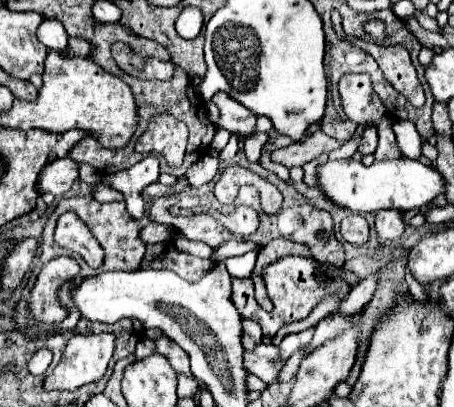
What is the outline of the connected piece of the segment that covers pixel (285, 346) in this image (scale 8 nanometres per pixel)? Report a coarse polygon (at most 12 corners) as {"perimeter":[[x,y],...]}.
{"perimeter":[[313,329],[289,335],[281,341],[281,357],[287,359],[307,345]]}

